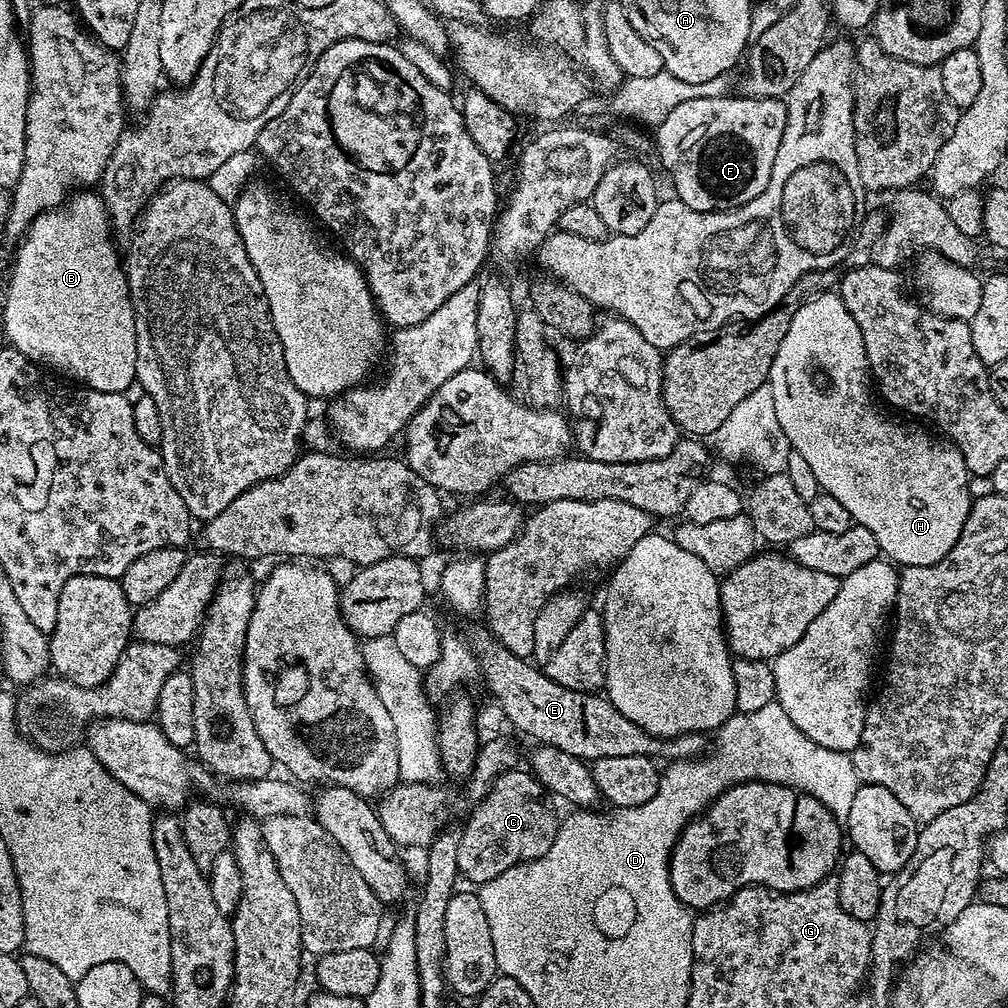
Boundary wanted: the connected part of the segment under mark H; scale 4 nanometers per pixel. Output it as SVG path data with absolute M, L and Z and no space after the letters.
M835 291L813 295L800 305L774 355L767 383L772 385L774 414L778 414L778 426L782 426L791 451L802 454L814 469L820 491L838 498L850 510L853 521L878 538L880 551L889 561L904 568L930 566L950 554L974 499L968 493L966 462L952 443L935 440L920 428L899 424L880 413L881 405L874 399L870 383L862 330Z

